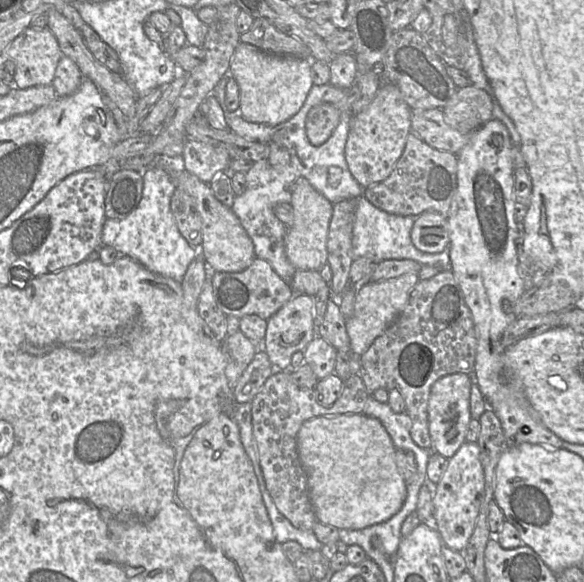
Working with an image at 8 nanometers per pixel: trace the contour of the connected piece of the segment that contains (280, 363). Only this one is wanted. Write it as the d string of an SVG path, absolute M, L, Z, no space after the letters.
M295 294L273 316L267 320L264 340L260 345L269 357L275 370L289 370L295 352L302 351L317 336L313 317L314 300L312 296Z

